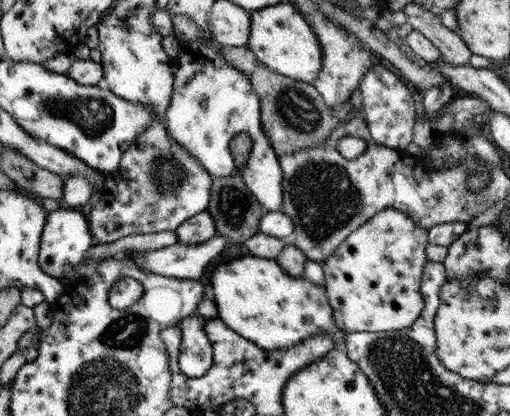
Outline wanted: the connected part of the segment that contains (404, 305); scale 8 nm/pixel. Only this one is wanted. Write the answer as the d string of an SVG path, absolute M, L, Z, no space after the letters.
M395 208L375 214L353 231L341 245L323 261L327 299L333 308L333 320L345 333L399 331L409 327L424 308L420 290L423 269L428 259L425 248L428 230L415 224L411 217Z

